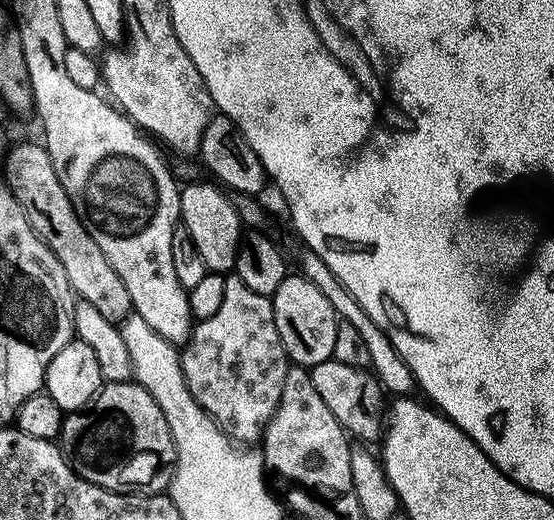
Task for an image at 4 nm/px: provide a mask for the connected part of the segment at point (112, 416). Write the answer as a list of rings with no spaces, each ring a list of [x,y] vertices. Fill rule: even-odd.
[[[126,381],[118,382],[118,389],[110,385],[110,393],[99,392],[89,406],[77,411],[70,411],[63,416],[60,430],[60,448],[66,461],[88,483],[96,483],[105,489],[111,489],[120,480],[121,467],[116,463],[121,457],[133,457],[138,449],[162,449],[165,463],[173,464],[174,440],[168,427],[168,419],[162,420],[162,437],[158,437],[158,412],[150,401],[146,401],[148,390],[138,393],[138,409],[130,409],[130,389],[126,389]],[[154,417],[154,421],[150,421]],[[126,423],[126,446],[122,439],[122,425]]]

